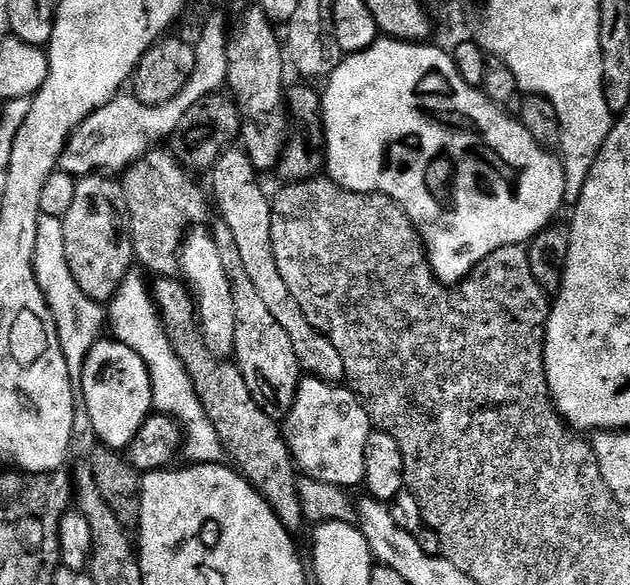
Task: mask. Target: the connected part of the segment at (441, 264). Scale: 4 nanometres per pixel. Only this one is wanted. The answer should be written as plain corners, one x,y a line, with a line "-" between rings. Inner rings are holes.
379,39
364,51
343,56
342,62
330,74
325,85
326,93
321,94
322,123
326,135
324,169
329,180
352,190
353,193
383,193
385,197
392,198
418,229
422,244
426,246
426,256
430,258
430,266
434,269
435,278
442,284
453,287
459,281
465,281
474,272
474,268
482,264
485,257
492,255
492,251
500,251
500,247
525,246
530,243
555,220
553,217
557,215
558,208
563,208
566,199
566,176
562,170
561,160
551,150
536,143
536,139
528,135
528,131
517,116
505,113
503,109
493,105
481,88
474,88
466,83
457,70
453,56
447,51
445,53
444,50
437,49
434,43

